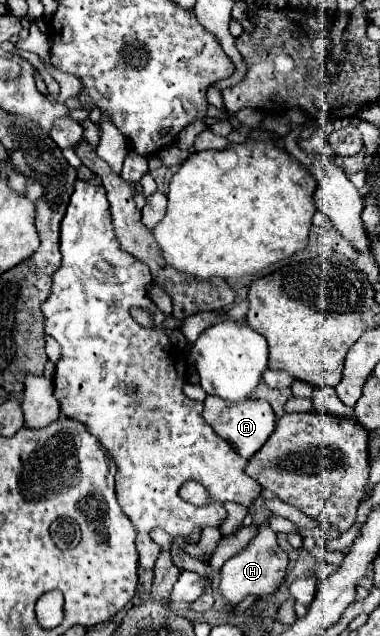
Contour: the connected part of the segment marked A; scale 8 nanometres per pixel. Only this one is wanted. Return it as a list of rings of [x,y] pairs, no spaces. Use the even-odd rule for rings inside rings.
[[[208,395],[204,401],[204,419],[242,457],[252,457],[264,445],[264,441],[270,437],[276,425],[276,417],[270,403],[264,399],[252,399],[252,397],[248,401],[240,401],[240,405],[228,405],[228,401],[220,401],[220,397]]]

